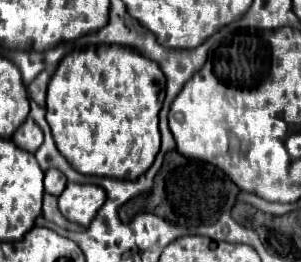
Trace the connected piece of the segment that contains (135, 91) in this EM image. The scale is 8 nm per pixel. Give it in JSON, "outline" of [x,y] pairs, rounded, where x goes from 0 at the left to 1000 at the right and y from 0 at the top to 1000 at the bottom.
{"outline":[[[322,172],[203,225],[156,340],[150,454],[203,592],[249,653],[455,683],[502,637],[528,576],[535,515],[522,477],[542,378],[548,286],[515,233],[409,172]]]}

